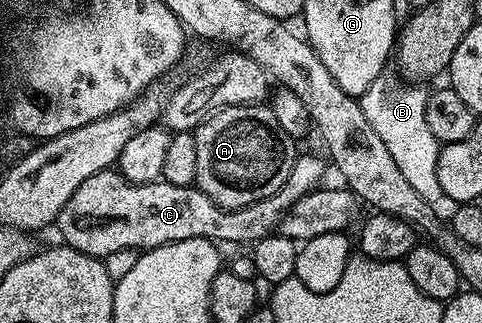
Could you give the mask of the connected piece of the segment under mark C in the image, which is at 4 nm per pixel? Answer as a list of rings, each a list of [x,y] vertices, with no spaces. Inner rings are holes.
[[[299,153],[295,157],[295,168],[277,193],[248,207],[228,211],[216,205],[194,185],[182,187],[162,181],[131,183],[118,170],[108,169],[93,173],[93,177],[82,182],[69,201],[65,201],[57,228],[63,238],[60,240],[66,246],[96,257],[117,253],[117,249],[139,251],[186,239],[209,239],[219,245],[253,245],[257,240],[272,234],[282,221],[283,214],[323,182],[322,161],[315,155]]]

